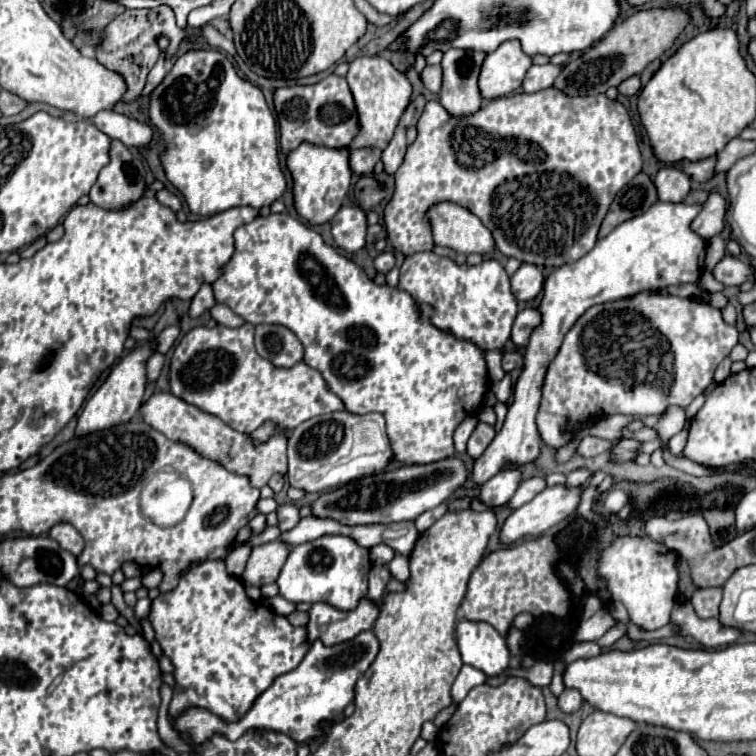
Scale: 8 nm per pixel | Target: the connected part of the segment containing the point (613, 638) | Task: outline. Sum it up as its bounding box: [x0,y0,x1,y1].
[598,621,628,648]

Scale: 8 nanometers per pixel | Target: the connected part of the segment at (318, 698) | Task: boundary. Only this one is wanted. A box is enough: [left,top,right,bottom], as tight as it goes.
[173,631,379,745]

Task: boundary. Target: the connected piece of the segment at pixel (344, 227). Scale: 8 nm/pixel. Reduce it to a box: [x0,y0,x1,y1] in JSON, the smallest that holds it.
[331,205,367,253]

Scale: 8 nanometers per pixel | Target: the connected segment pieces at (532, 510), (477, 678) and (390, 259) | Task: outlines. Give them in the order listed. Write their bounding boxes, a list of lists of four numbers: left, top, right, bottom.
[[499,485,581,545],[451,665,487,703],[375,253,395,275]]

